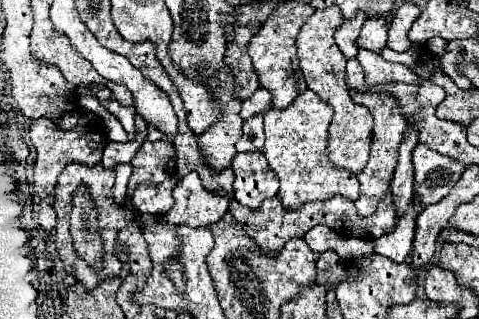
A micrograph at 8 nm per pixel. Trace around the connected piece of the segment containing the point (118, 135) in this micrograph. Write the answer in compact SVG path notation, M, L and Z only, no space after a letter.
M104 108L104 114L102 114L102 120L106 120L106 128L108 128L108 138L112 142L128 142L128 136L122 128L122 124L118 122L116 116L112 116L106 108Z

